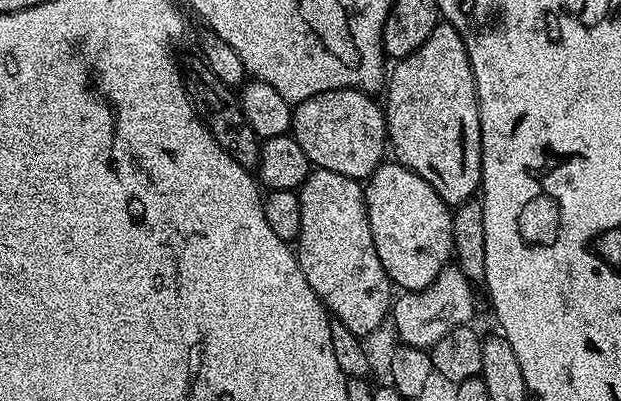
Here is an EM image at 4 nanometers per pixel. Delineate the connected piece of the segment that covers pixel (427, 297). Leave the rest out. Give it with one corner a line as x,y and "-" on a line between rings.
449,265
424,291
401,292
390,309
391,322
405,346
429,350
454,328
467,326
474,315
473,284
461,273
459,267

